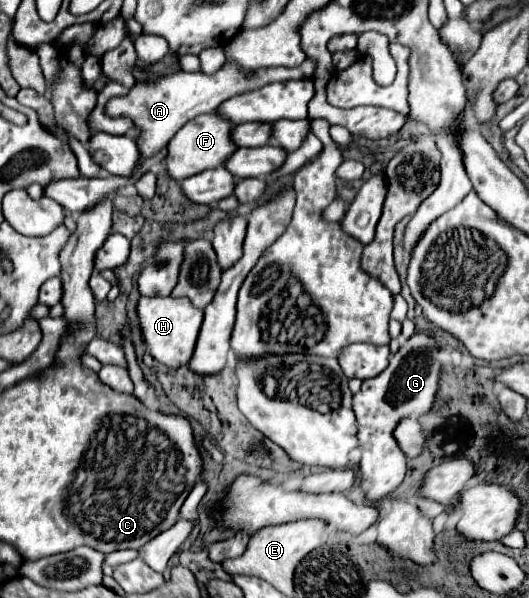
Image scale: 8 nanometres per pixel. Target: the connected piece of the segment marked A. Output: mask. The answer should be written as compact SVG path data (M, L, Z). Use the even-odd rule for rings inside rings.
M306 60L302 66L298 68L266 68L258 74L242 74L242 70L236 64L226 62L222 66L222 70L218 70L216 74L204 74L204 72L178 72L172 76L162 76L156 80L144 80L134 84L134 88L130 90L128 96L122 98L112 98L106 104L106 114L109 116L130 116L134 126L140 130L140 136L136 138L140 154L142 156L152 156L156 154L164 144L168 144L168 140L192 118L212 112L216 110L224 100L254 90L254 88L262 88L266 84L272 82L284 82L284 80L300 80L300 78L312 78L314 74L314 60Z

